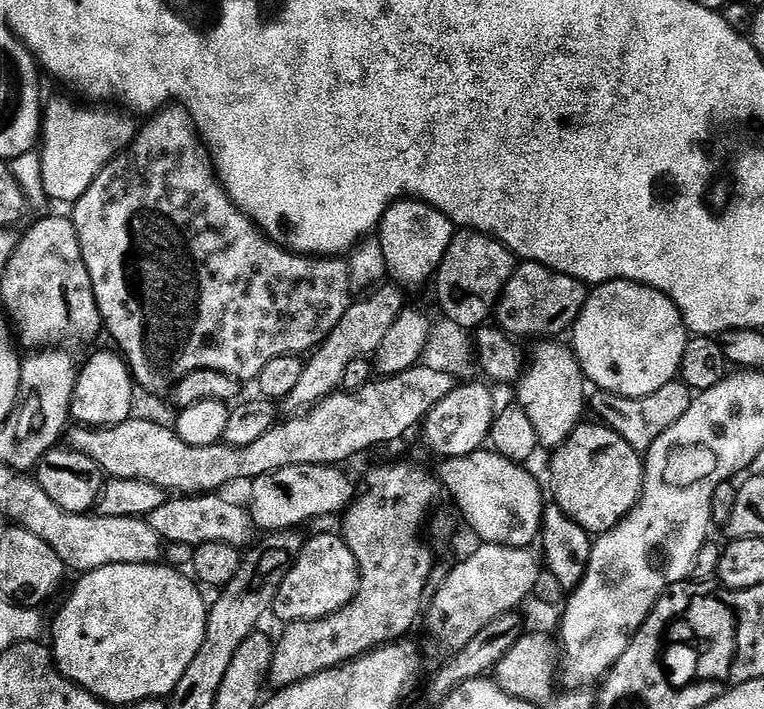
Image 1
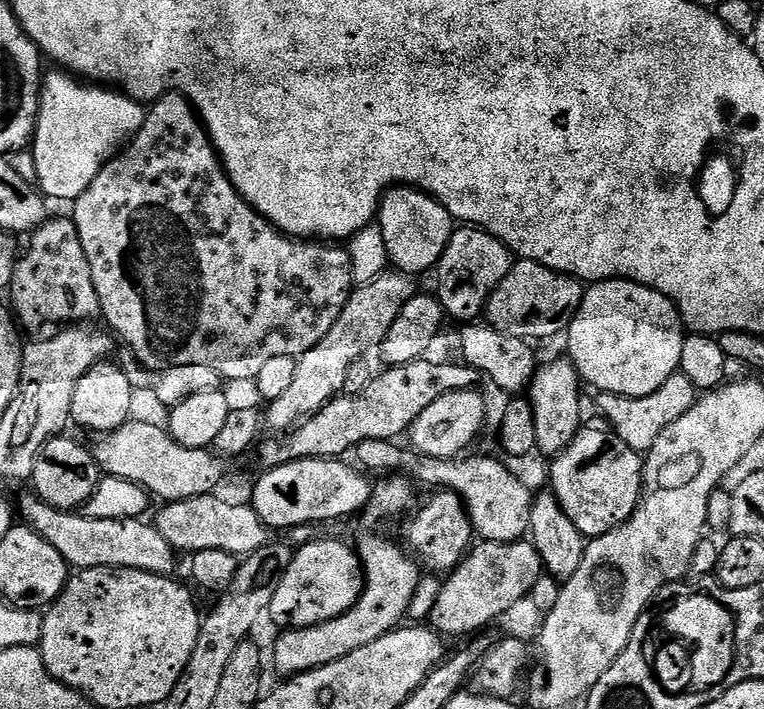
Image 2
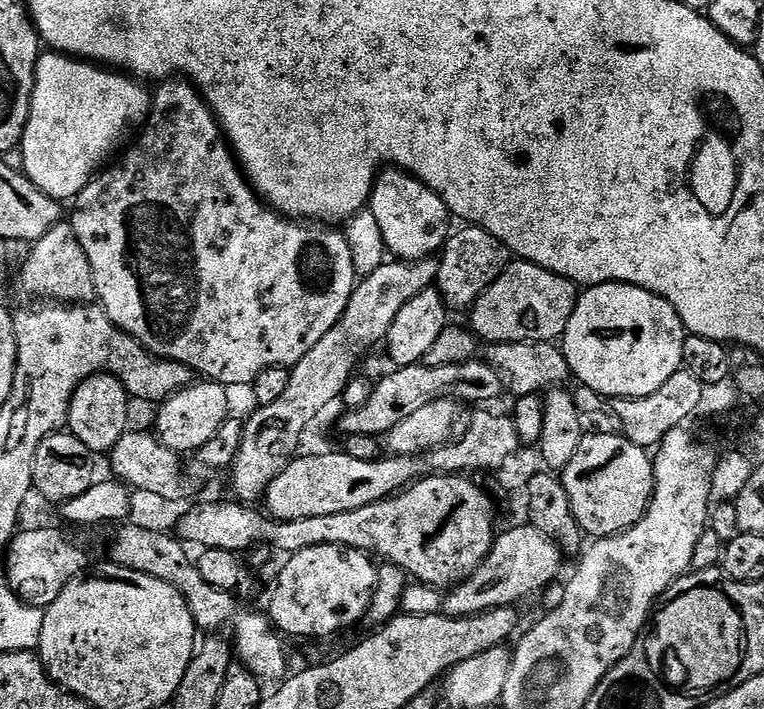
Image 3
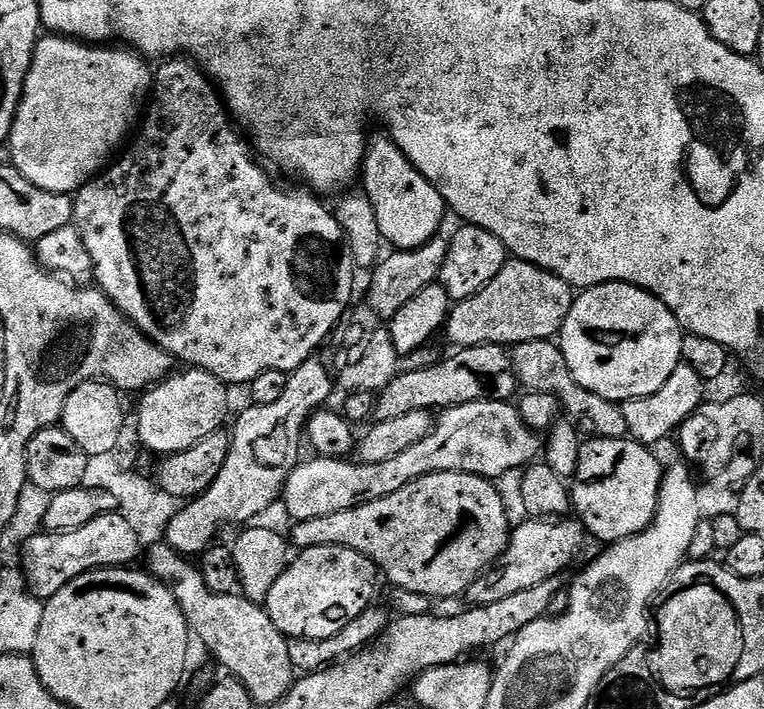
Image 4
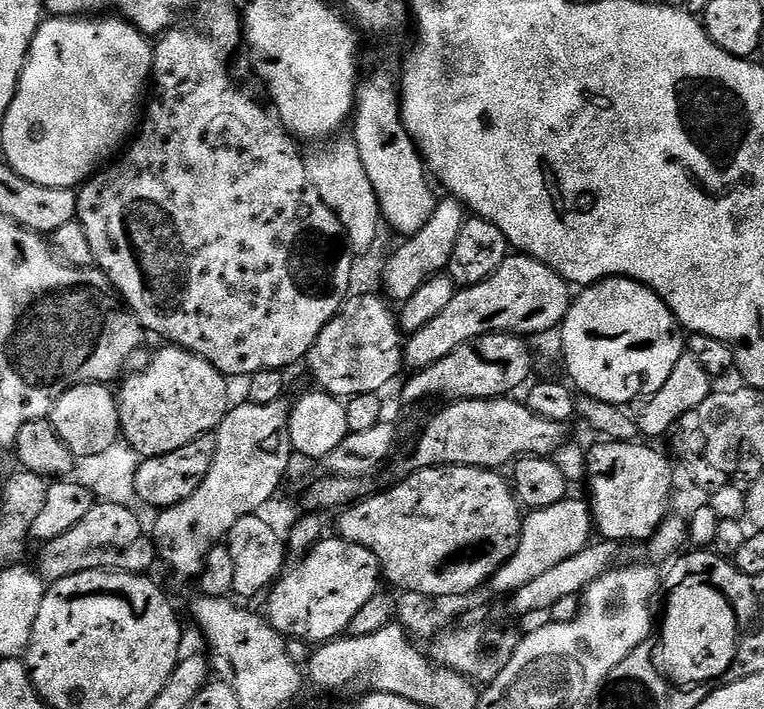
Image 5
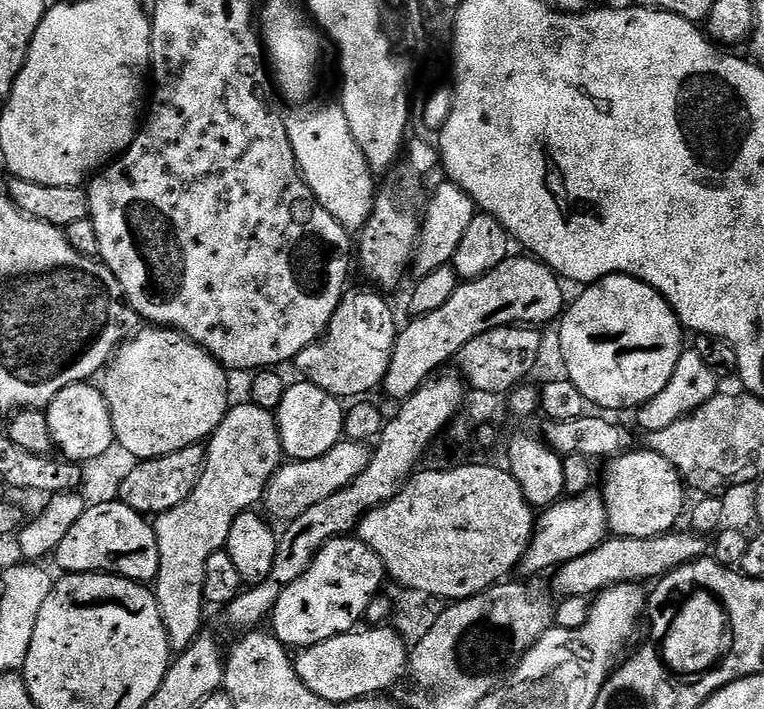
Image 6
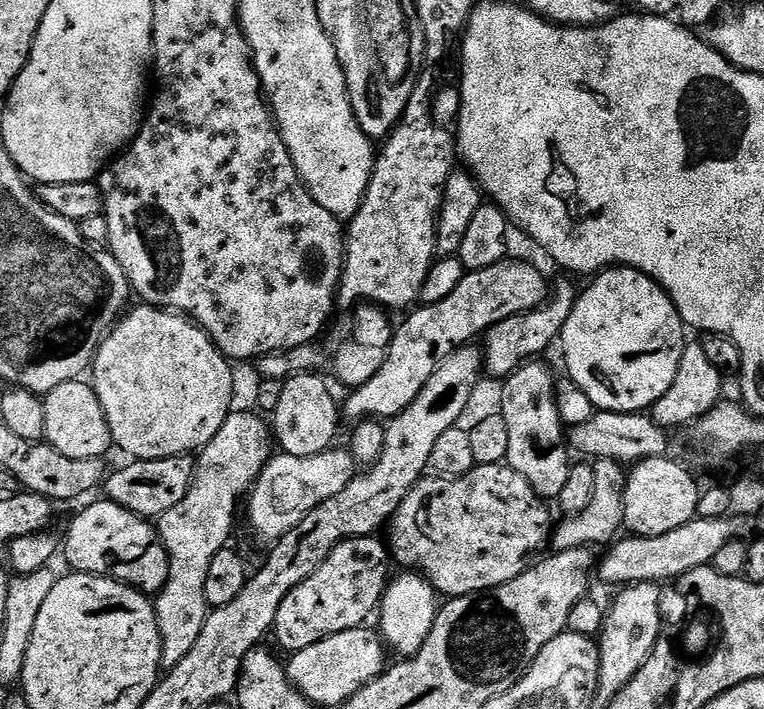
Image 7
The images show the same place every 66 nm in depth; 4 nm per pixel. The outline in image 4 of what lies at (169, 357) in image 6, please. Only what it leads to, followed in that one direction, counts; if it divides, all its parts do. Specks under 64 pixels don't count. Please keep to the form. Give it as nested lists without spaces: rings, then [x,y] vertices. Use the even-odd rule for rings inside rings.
[[[191,366],[183,370],[185,372],[177,371],[167,380],[161,380],[147,389],[139,397],[140,413],[134,416],[140,435],[139,443],[152,452],[160,452],[161,457],[190,450],[190,446],[202,442],[206,434],[221,431],[225,427],[224,416],[229,415],[228,389],[213,372]]]

